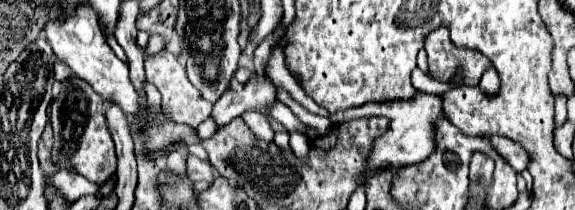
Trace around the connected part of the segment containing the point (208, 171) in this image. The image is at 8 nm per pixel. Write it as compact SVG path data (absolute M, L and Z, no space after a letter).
M195 155L187 157L187 177L199 187L209 187L213 183L213 169L209 161L201 161Z

